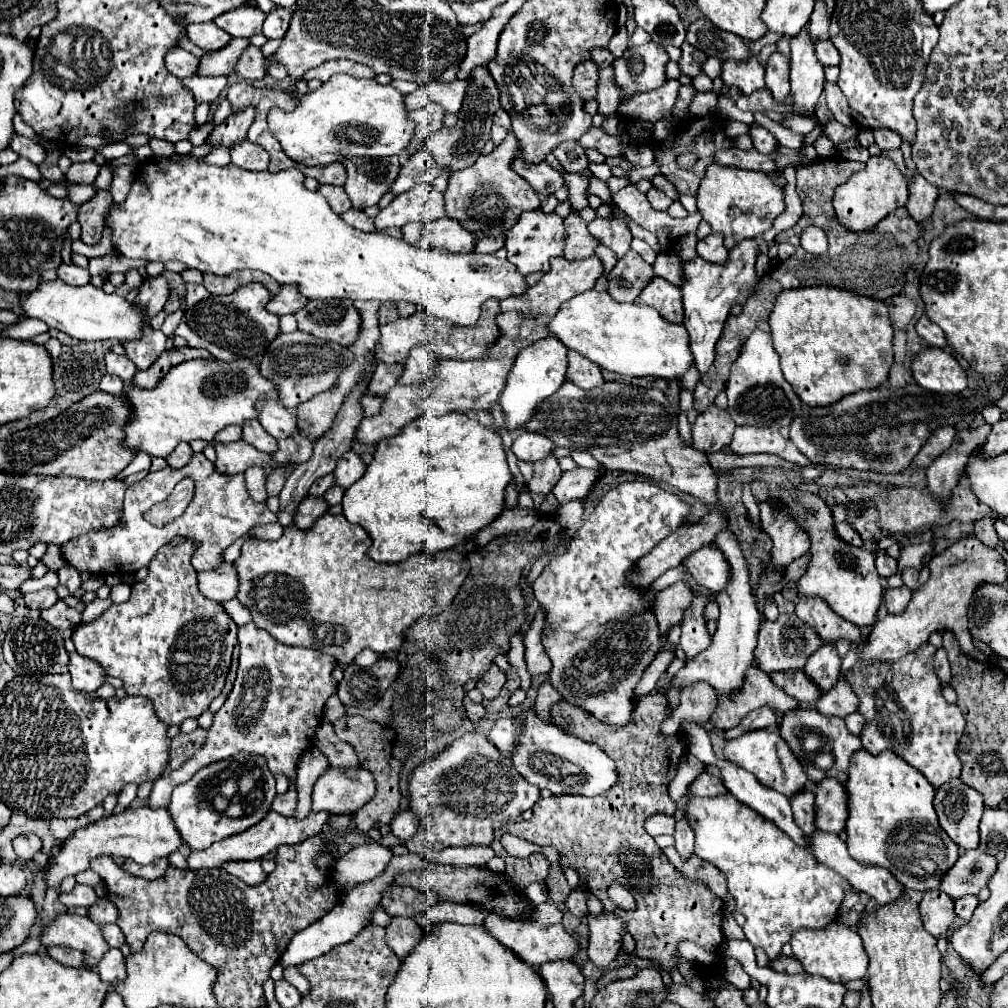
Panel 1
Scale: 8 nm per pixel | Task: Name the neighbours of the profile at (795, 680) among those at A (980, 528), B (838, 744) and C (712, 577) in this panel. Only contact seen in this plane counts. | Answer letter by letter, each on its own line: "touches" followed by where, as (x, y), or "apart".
A: apart
B: touches (806, 706)
C: apart

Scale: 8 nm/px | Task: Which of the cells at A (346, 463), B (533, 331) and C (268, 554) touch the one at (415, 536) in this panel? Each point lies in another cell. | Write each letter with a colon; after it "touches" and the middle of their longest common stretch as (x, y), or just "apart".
A: touches (357, 479)
B: touches (420, 414)
C: touches (389, 562)

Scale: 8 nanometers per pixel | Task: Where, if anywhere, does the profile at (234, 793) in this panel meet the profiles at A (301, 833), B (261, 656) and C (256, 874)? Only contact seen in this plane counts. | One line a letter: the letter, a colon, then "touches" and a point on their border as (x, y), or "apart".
A: touches (230, 836)
B: touches (217, 761)
C: apart

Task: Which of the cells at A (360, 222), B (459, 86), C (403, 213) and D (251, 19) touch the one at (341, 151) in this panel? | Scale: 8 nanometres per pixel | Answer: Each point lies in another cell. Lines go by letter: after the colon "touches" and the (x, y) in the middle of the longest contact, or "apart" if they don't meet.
A: apart
B: touches (403, 105)
C: apart
D: apart

